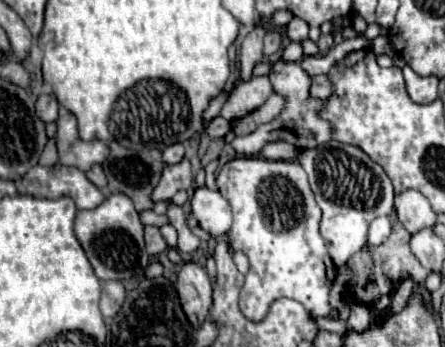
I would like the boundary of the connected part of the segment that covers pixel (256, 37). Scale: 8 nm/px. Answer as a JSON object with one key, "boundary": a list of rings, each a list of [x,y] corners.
{"boundary":[[[256,27],[242,41],[242,47],[240,47],[240,75],[242,75],[242,79],[248,79],[252,75],[254,65],[258,61],[262,61],[262,57],[264,57],[262,55],[262,37],[264,37],[264,29]]]}

